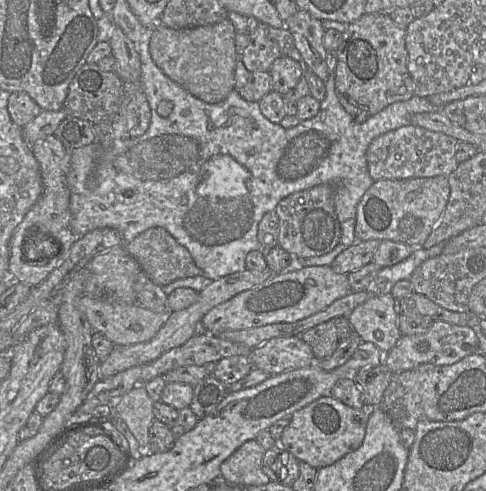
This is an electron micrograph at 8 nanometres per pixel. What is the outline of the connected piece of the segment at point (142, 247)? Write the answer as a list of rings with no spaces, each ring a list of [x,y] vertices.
[[[149,228],[130,242],[123,242],[123,244],[152,283],[160,287],[178,279],[200,276],[202,273],[189,251],[180,245],[164,228]]]

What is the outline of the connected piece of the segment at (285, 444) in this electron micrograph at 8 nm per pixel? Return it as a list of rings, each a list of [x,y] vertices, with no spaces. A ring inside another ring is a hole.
[[[323,396],[289,417],[289,424],[283,430],[278,445],[293,454],[300,462],[305,462],[316,469],[330,466],[362,445],[370,413],[368,410],[371,408],[373,407],[355,410],[331,396]]]

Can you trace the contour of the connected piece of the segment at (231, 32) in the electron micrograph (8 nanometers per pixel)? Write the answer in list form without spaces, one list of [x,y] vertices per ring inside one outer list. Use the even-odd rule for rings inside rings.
[[[229,19],[183,30],[157,24],[152,28],[149,50],[155,64],[171,80],[206,103],[219,103],[235,89],[235,68],[241,61],[235,36],[236,30]]]

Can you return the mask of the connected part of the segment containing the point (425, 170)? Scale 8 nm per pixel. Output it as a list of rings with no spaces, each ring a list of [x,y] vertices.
[[[414,124],[391,130],[372,140],[367,149],[366,158],[370,177],[374,181],[448,177],[459,164],[455,157],[457,143],[456,138]]]

